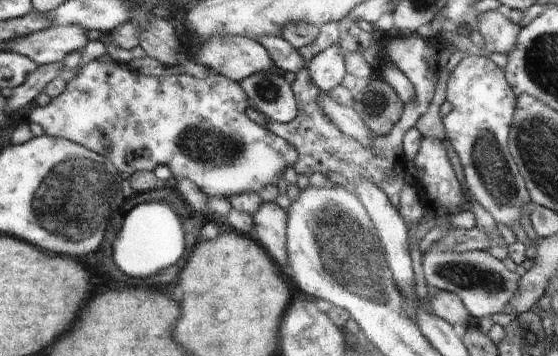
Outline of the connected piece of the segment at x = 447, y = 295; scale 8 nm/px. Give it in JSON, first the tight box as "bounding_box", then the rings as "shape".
{"bounding_box":[428,290,473,330],"shape":[[[439,290],[434,298],[428,299],[433,313],[453,324],[459,330],[466,328],[473,322],[459,296],[445,290]]]}

